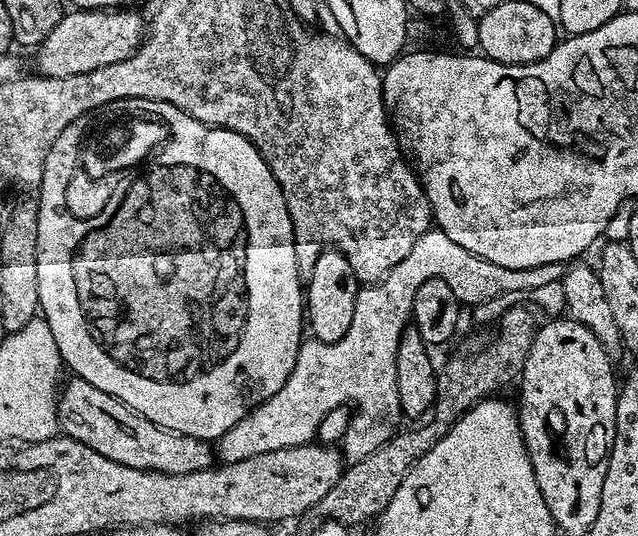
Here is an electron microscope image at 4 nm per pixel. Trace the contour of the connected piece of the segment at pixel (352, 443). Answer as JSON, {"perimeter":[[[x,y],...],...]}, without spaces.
{"perimeter":[[[441,229],[427,230],[405,259],[394,265],[384,278],[360,285],[353,324],[349,324],[349,332],[341,340],[318,342],[311,336],[299,343],[289,380],[218,439],[218,457],[220,454],[223,462],[240,462],[249,460],[249,456],[310,443],[321,420],[333,408],[350,404],[353,413],[345,439],[345,458],[348,463],[365,460],[365,456],[384,446],[400,425],[397,348],[403,329],[411,322],[413,296],[425,280],[444,280],[462,305],[474,306],[505,292],[517,290],[525,294],[539,286],[560,282],[567,267],[564,262],[554,262],[531,269],[504,268],[462,248]]]}

